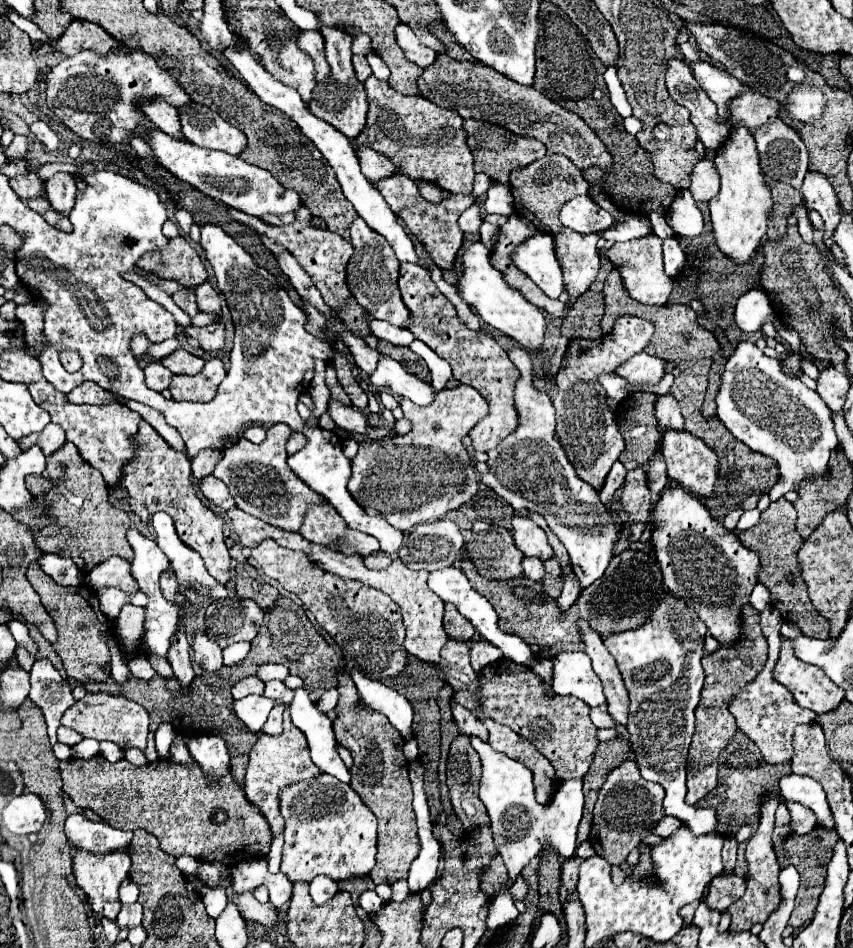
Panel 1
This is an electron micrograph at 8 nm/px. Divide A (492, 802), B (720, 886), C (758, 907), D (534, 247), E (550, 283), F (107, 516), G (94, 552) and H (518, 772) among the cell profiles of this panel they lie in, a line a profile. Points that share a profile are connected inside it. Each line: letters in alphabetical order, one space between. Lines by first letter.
A H
B
C
D E
F G

